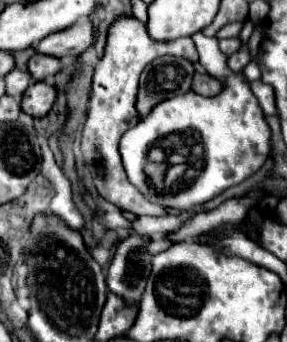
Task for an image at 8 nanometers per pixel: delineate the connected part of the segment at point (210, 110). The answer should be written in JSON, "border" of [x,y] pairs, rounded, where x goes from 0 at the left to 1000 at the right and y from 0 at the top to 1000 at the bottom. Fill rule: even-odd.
{"border":[[[672,96],[666,114],[679,120],[679,137],[693,149],[693,184],[721,202],[735,225],[756,225],[777,237],[784,266],[756,284],[707,284],[686,272],[645,272],[624,284],[596,284],[582,295],[561,295],[526,319],[526,330],[491,348],[470,371],[429,389],[415,418],[415,447],[429,459],[429,488],[443,500],[449,529],[519,582],[575,605],[610,611],[666,611],[672,599],[714,594],[735,576],[763,570],[770,558],[833,541],[882,506],[895,506],[937,453],[937,406],[944,383],[923,360],[923,336],[895,301],[895,284],[875,272],[868,243],[840,213],[805,213],[791,202],[791,167],[763,149],[756,114],[714,108],[707,96]],[[638,383],[679,383],[679,401],[693,412],[693,482],[679,523],[659,523],[645,535],[624,535],[610,558],[547,558],[526,547],[519,518],[505,506],[505,471],[519,436],[568,401],[596,389],[638,389]]]}

